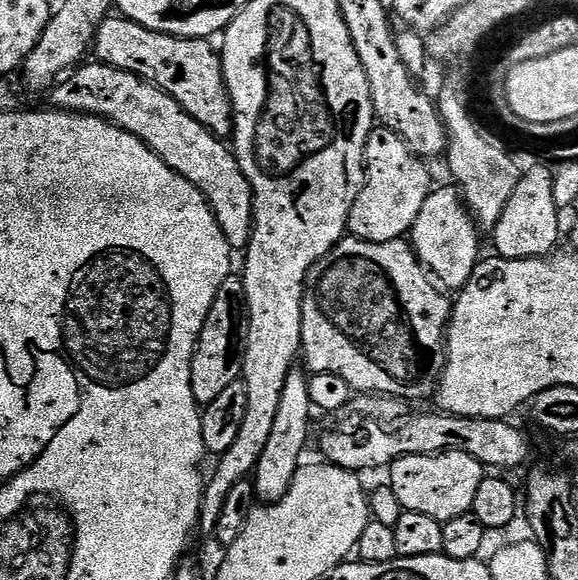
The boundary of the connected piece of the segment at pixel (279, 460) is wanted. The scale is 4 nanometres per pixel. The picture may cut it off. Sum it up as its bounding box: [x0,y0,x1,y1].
[251,368,315,503]

